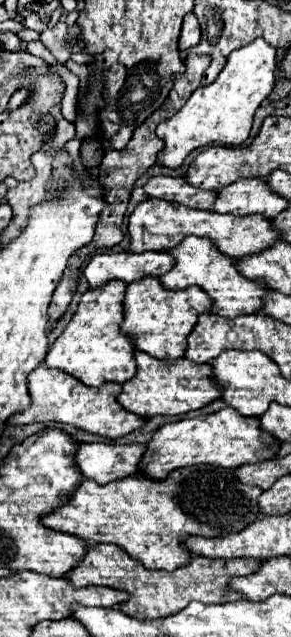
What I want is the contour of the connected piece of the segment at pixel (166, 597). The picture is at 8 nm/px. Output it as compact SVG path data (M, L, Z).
M96 543L90 545L82 561L70 569L66 575L74 587L86 585L104 585L112 589L120 589L128 593L128 601L120 603L120 611L134 617L134 619L158 619L164 615L172 615L182 611L190 601L200 603L228 603L242 599L238 593L226 591L226 585L232 577L250 575L258 569L260 561L256 559L208 559L208 557L192 557L190 563L170 571L148 571L142 567L140 561L132 559L126 551L116 545Z

